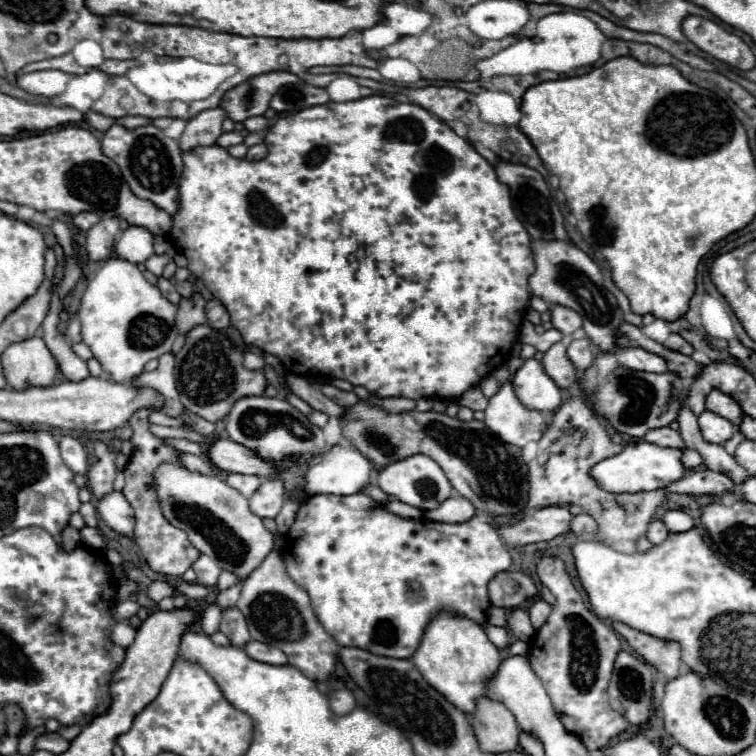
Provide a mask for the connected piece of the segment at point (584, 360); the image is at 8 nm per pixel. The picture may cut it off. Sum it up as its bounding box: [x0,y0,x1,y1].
[567,338,593,370]

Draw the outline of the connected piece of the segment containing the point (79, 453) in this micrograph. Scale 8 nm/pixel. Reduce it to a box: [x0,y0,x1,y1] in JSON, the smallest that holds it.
[59,436,89,474]

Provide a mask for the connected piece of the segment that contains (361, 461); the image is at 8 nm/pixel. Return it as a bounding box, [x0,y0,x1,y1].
[303,444,371,494]

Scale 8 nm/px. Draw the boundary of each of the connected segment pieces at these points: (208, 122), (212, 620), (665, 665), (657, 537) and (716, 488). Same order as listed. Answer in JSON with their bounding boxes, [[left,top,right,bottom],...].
[[179,108,227,150],[199,604,223,636],[611,622,683,680],[647,520,669,544],[667,470,735,496]]

